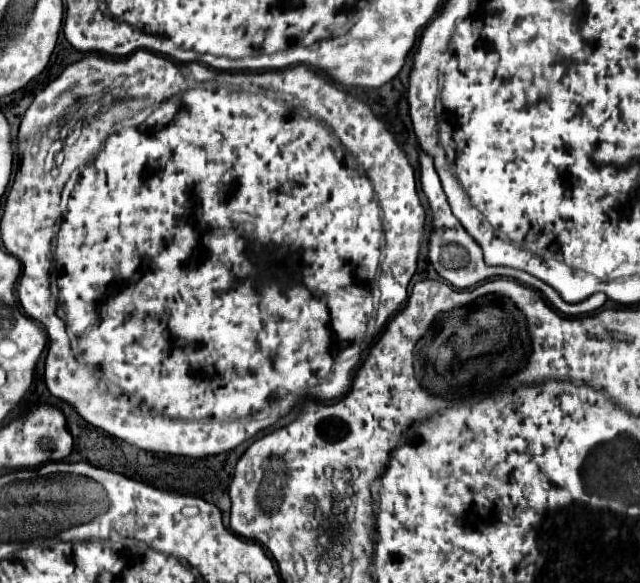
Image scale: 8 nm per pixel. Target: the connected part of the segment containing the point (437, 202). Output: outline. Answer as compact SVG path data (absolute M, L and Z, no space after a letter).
M419 150L419 162L421 162L421 188L429 200L429 206L433 210L433 232L431 232L431 240L429 240L429 260L433 264L433 268L437 270L437 274L447 280L451 286L459 288L459 290L467 290L467 288L473 288L489 278L495 278L495 276L503 276L503 278L513 278L529 288L535 288L539 290L545 300L559 312L567 314L567 316L581 316L581 314L589 314L589 312L595 312L599 310L607 296L605 294L593 294L589 296L585 302L577 302L577 304L567 304L565 300L561 300L561 296L551 288L547 286L545 282L541 282L539 278L523 272L523 270L515 270L515 268L505 268L505 266L487 266L483 262L483 252L481 248L477 246L477 242L473 242L473 238L469 238L469 234L465 234L465 228L457 222L457 218L453 216L453 212L449 210L449 204L447 204L447 198L445 198L445 192L441 188L441 182L439 182L439 176L433 168L433 160L431 156L427 156L425 152Z

